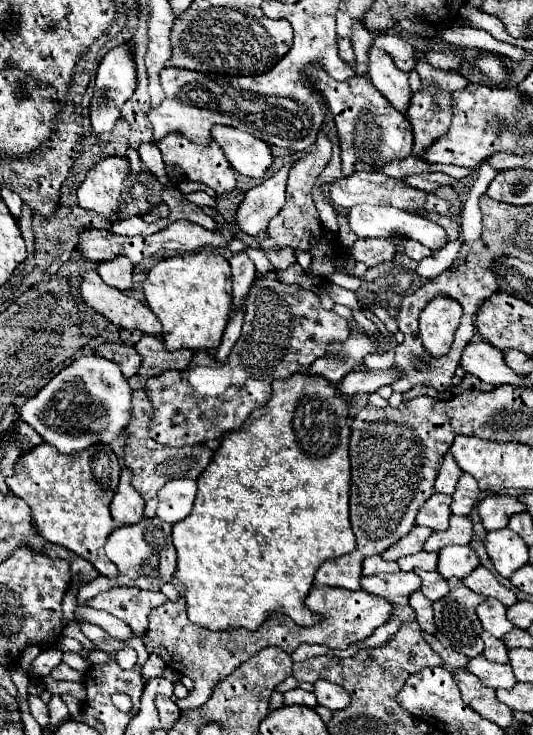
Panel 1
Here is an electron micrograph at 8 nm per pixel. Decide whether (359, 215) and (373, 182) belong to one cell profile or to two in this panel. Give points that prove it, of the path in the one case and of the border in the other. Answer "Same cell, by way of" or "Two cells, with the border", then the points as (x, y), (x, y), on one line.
Two cells, with the border (345, 212), (358, 204), (394, 207), (413, 213), (420, 212)

